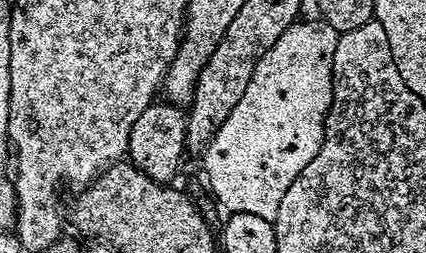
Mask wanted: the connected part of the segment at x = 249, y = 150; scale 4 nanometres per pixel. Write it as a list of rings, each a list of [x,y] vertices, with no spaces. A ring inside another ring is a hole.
[[[323,18],[302,19],[284,29],[272,49],[268,49],[254,66],[252,81],[248,81],[244,97],[236,101],[236,109],[228,113],[204,152],[210,187],[215,197],[227,207],[227,212],[256,213],[256,217],[273,221],[280,209],[280,201],[284,201],[284,193],[288,193],[288,185],[292,185],[300,169],[320,153],[326,132],[326,114],[332,105],[332,61],[339,34]]]

